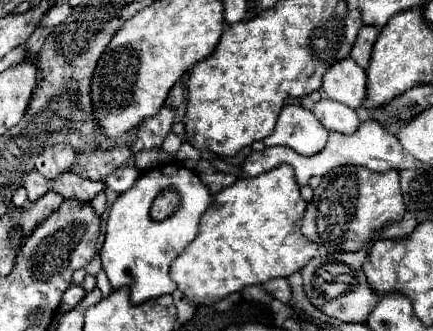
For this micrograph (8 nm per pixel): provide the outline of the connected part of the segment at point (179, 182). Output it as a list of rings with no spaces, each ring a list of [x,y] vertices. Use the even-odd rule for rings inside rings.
[[[171,163],[165,167],[143,171],[141,177],[137,179],[137,185],[133,185],[133,189],[119,195],[109,211],[105,243],[99,255],[113,289],[129,287],[133,305],[173,293],[177,285],[169,277],[169,263],[179,253],[183,253],[183,249],[195,239],[199,231],[199,219],[209,207],[209,203],[211,203],[211,193],[207,185],[199,179],[195,171],[183,165]],[[169,187],[173,187],[179,193],[181,203],[173,215],[165,217],[163,221],[153,221],[149,215],[151,205],[155,197]]]

